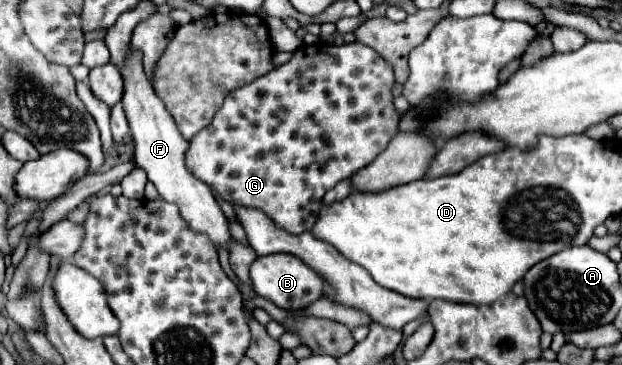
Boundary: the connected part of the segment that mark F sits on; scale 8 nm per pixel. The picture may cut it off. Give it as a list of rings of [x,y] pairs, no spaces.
[[[128,46],[126,60],[120,66],[120,74],[124,78],[124,94],[122,94],[122,106],[130,124],[130,132],[134,138],[134,160],[136,164],[148,174],[148,180],[156,186],[160,198],[164,198],[170,204],[176,204],[180,208],[182,218],[190,224],[194,232],[204,232],[214,246],[228,246],[230,242],[230,230],[228,220],[224,212],[220,210],[218,202],[212,196],[212,190],[208,184],[198,180],[186,166],[186,150],[188,140],[182,138],[182,134],[176,128],[174,118],[162,104],[160,96],[152,88],[144,68],[142,68],[142,54]]]

